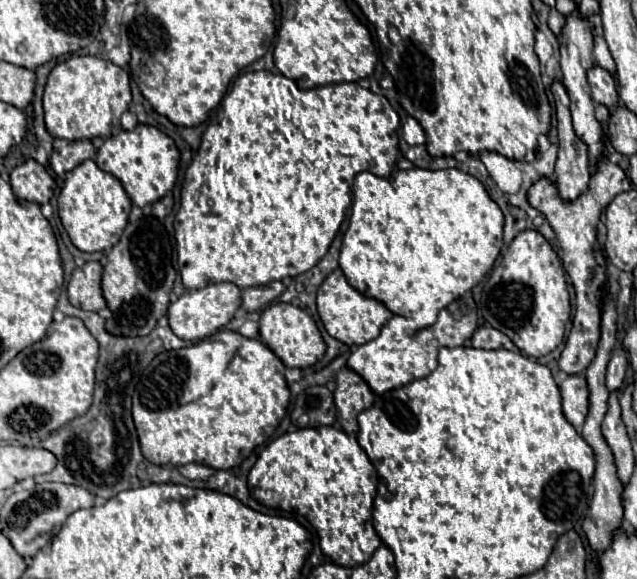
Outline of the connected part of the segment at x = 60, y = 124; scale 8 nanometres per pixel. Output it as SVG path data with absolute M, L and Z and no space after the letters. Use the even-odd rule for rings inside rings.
M70 56L58 62L46 82L46 128L54 138L110 138L120 130L120 116L130 106L130 76L120 66L98 56Z

